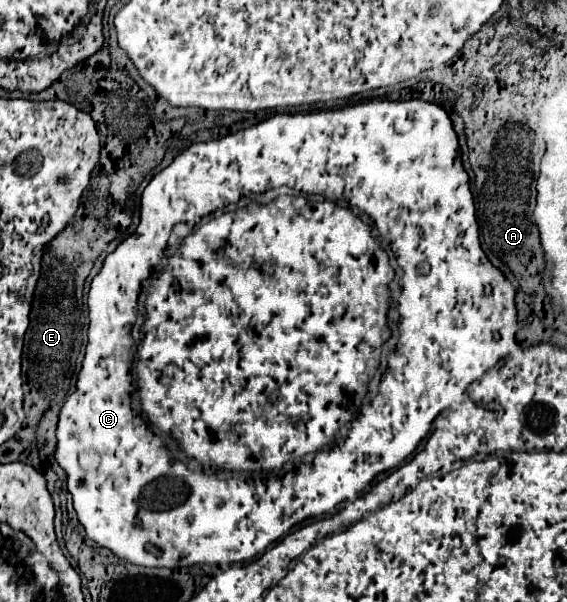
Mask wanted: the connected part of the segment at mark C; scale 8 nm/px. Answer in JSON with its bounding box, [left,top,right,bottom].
[55,99,517,567]

